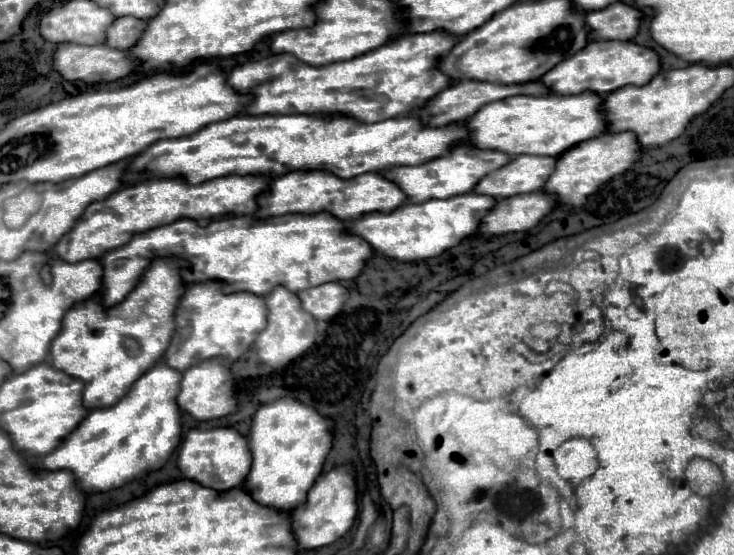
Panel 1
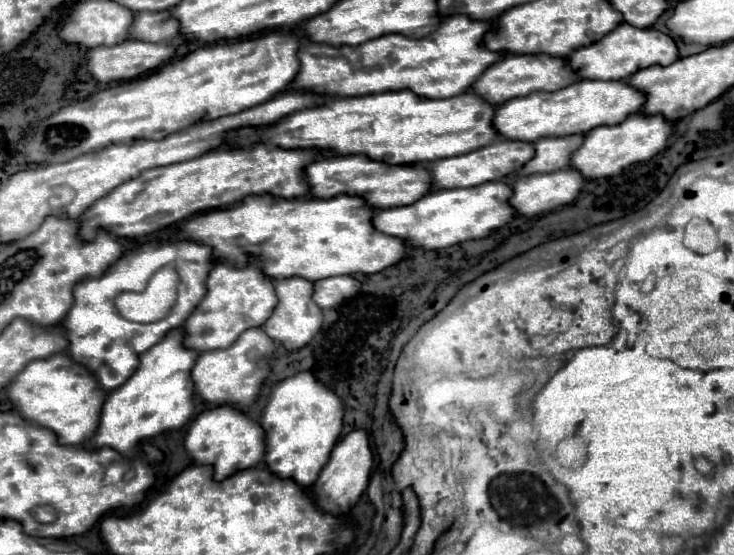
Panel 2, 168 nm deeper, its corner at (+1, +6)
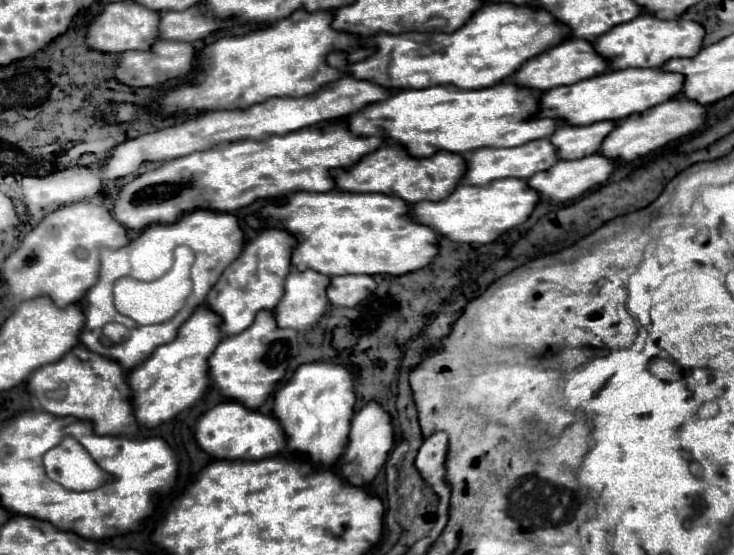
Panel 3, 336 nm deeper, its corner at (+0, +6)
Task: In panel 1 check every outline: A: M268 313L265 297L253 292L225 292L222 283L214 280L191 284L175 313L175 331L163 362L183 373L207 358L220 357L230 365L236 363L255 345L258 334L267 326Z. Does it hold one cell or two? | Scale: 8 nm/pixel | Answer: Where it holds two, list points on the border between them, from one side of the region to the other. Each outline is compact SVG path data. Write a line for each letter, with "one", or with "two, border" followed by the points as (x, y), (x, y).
A: one

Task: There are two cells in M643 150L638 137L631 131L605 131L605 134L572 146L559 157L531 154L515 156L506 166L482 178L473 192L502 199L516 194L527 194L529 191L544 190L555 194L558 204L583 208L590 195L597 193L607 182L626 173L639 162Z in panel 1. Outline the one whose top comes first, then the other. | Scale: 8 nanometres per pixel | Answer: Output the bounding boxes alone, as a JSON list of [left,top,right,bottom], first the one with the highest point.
[[543,131,643,208],[473,154,557,199]]

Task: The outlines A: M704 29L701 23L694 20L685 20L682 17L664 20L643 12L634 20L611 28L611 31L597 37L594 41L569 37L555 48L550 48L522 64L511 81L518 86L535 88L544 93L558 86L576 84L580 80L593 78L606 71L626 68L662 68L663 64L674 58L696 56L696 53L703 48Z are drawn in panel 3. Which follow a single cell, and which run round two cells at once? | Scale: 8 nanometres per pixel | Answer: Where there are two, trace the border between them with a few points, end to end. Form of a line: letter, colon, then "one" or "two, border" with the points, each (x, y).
A: two, border (594, 41), (592, 44), (595, 51), (608, 64), (609, 70)

